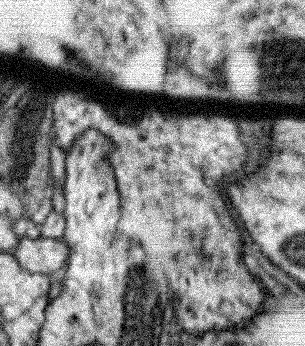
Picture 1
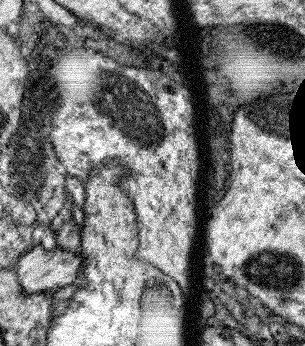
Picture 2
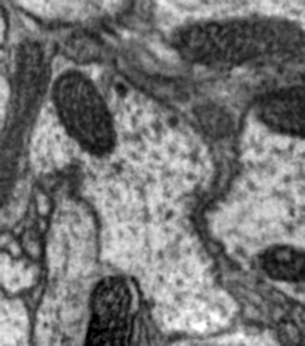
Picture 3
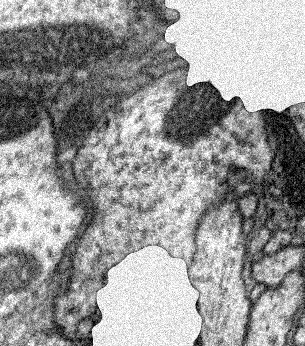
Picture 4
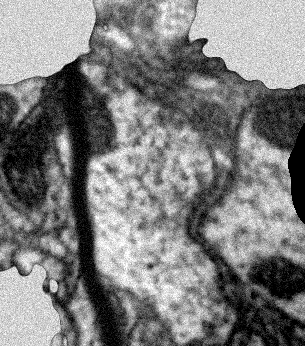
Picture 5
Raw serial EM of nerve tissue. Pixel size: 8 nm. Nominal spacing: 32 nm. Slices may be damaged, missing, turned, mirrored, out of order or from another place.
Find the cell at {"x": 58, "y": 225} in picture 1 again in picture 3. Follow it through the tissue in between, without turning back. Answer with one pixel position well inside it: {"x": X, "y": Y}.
{"x": 31, "y": 242}

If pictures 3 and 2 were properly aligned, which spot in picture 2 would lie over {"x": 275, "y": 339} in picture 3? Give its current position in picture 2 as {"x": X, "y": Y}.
{"x": 244, "y": 344}

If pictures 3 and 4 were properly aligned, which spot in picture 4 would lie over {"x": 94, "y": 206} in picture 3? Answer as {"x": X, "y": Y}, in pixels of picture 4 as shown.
{"x": 197, "y": 209}

